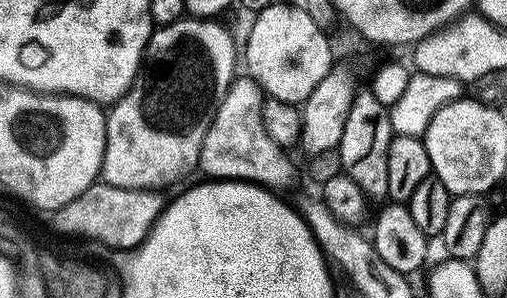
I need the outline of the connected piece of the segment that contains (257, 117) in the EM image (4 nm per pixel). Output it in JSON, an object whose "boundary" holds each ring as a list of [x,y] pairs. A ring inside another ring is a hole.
{"boundary":[[[249,77],[235,78],[230,84],[222,104],[214,114],[214,120],[210,122],[208,133],[202,142],[202,148],[198,154],[198,167],[206,170],[211,180],[214,181],[245,181],[256,183],[267,189],[279,189],[286,187],[294,179],[294,163],[284,154],[283,148],[268,137],[268,133],[262,124],[262,100],[263,92],[259,90],[253,79]]]}

